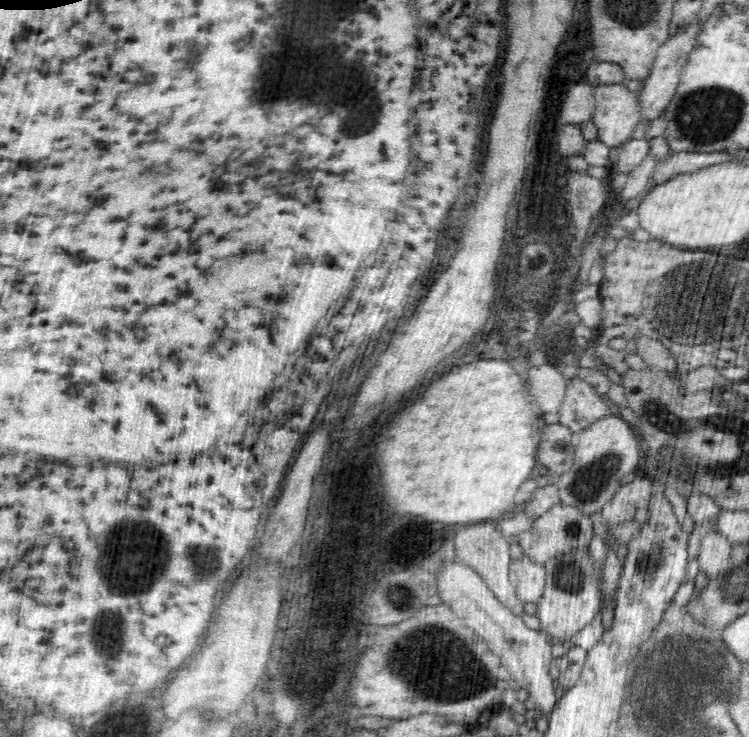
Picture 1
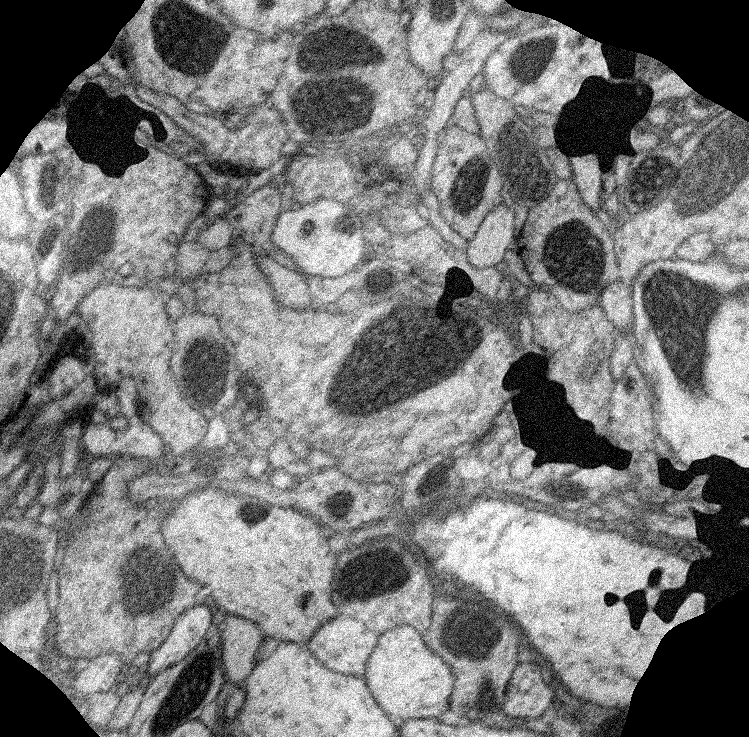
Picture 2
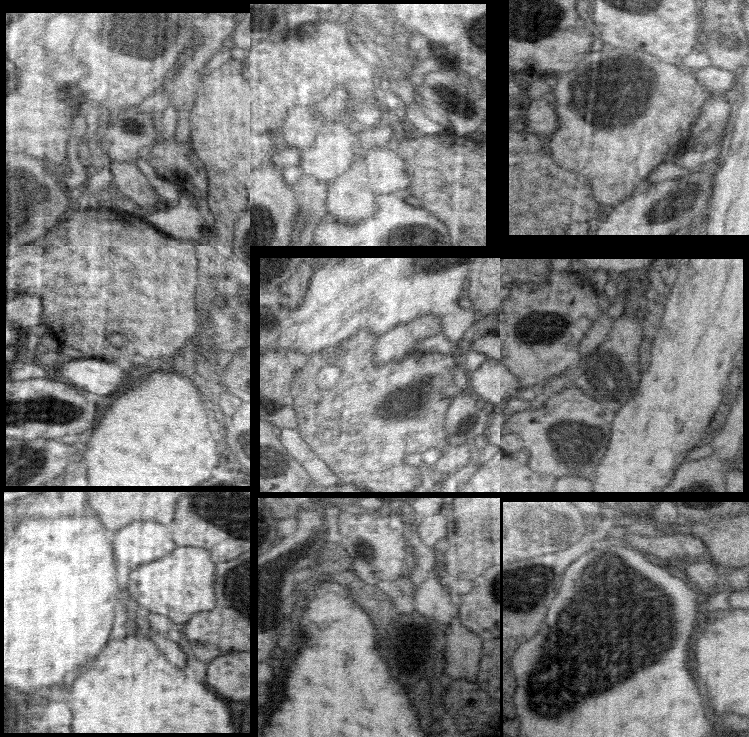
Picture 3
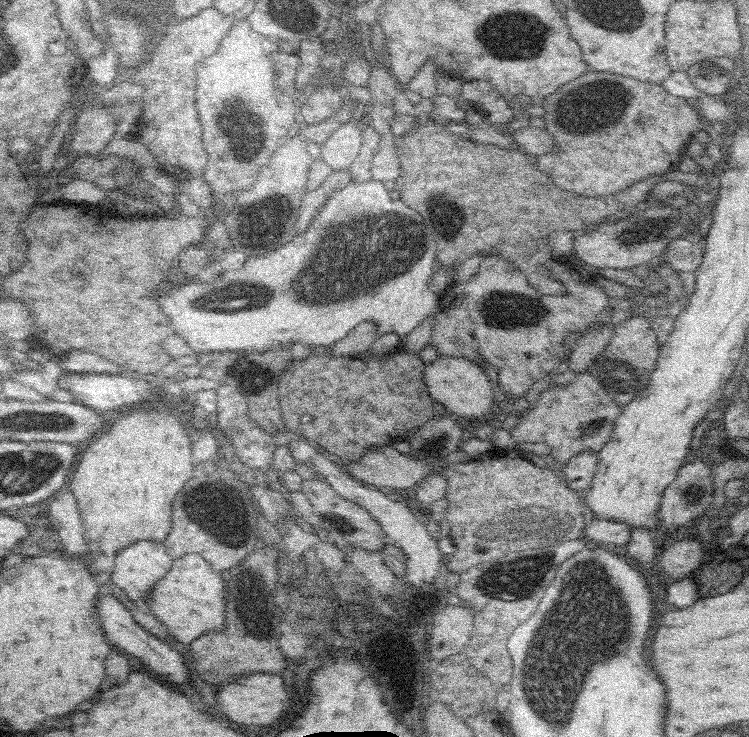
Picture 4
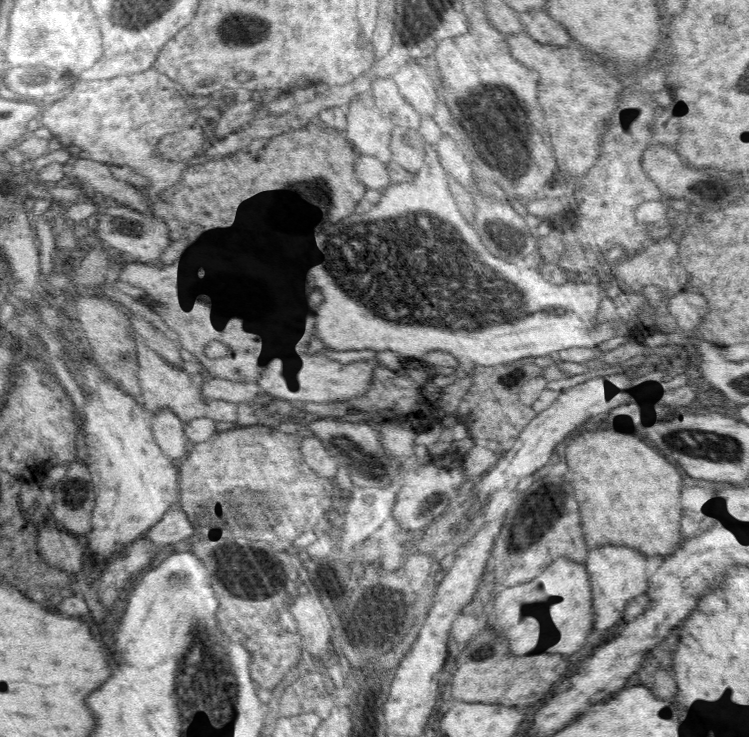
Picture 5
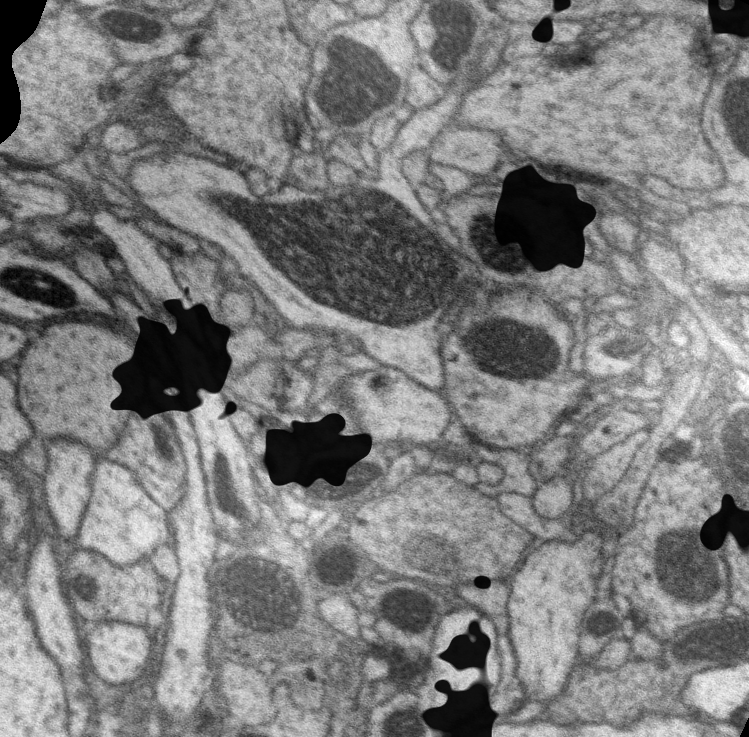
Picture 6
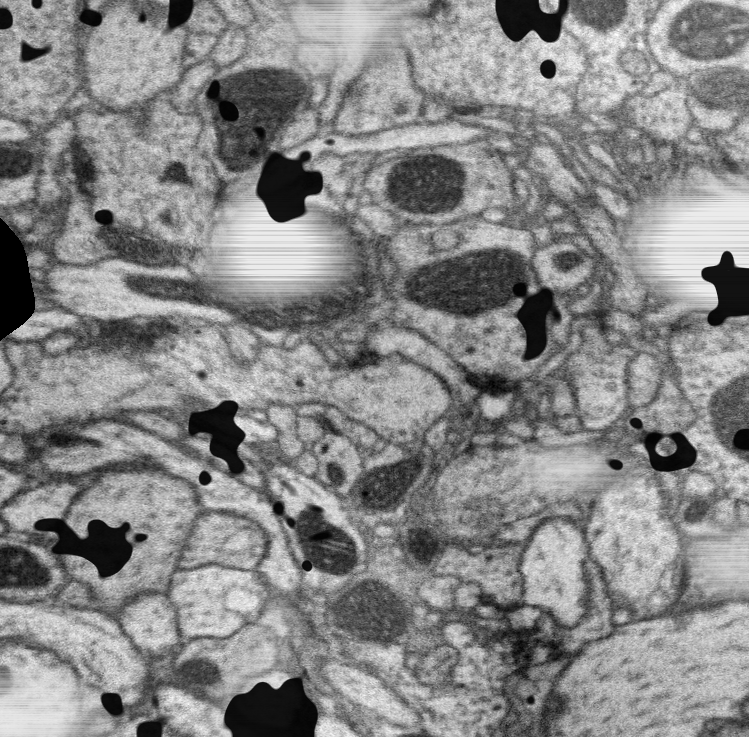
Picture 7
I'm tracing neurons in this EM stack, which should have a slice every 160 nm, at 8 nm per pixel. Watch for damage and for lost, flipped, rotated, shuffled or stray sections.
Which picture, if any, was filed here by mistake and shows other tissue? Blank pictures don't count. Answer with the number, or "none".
1

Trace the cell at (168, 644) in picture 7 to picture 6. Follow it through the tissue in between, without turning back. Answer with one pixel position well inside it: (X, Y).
(67, 485)

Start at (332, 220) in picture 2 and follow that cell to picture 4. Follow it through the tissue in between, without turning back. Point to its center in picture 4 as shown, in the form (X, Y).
(285, 299)

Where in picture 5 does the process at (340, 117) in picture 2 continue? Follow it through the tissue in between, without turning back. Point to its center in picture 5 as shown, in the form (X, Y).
(118, 121)

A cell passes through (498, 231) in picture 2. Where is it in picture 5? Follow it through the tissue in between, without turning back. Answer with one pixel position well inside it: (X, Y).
(310, 379)

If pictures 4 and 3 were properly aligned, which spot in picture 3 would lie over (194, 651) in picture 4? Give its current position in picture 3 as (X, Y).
(192, 635)

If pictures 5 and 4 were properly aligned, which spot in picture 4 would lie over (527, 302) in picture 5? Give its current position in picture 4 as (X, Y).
(242, 289)

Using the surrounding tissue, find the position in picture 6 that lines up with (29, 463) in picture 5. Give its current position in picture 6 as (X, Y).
(662, 604)

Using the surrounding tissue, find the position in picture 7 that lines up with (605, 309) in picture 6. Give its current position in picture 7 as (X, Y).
(558, 221)

